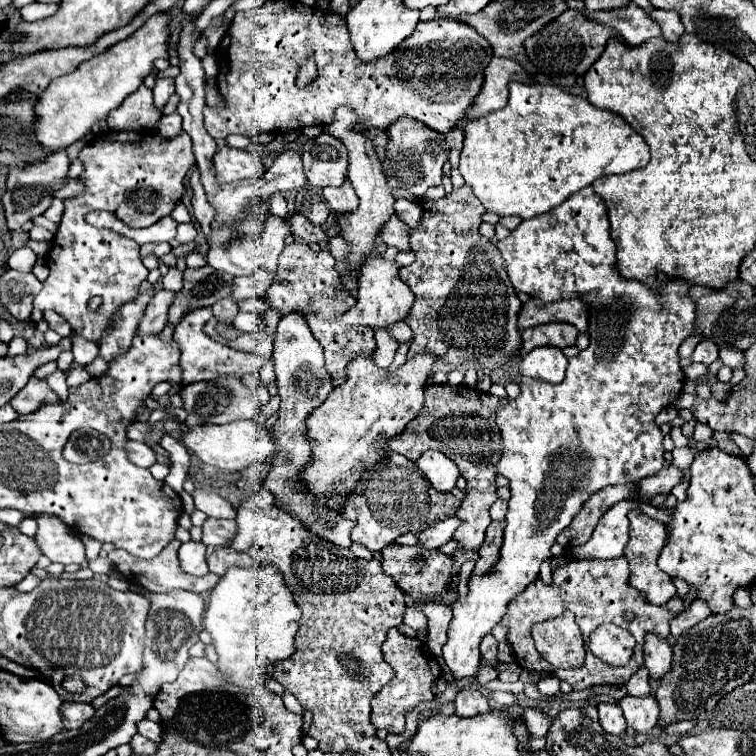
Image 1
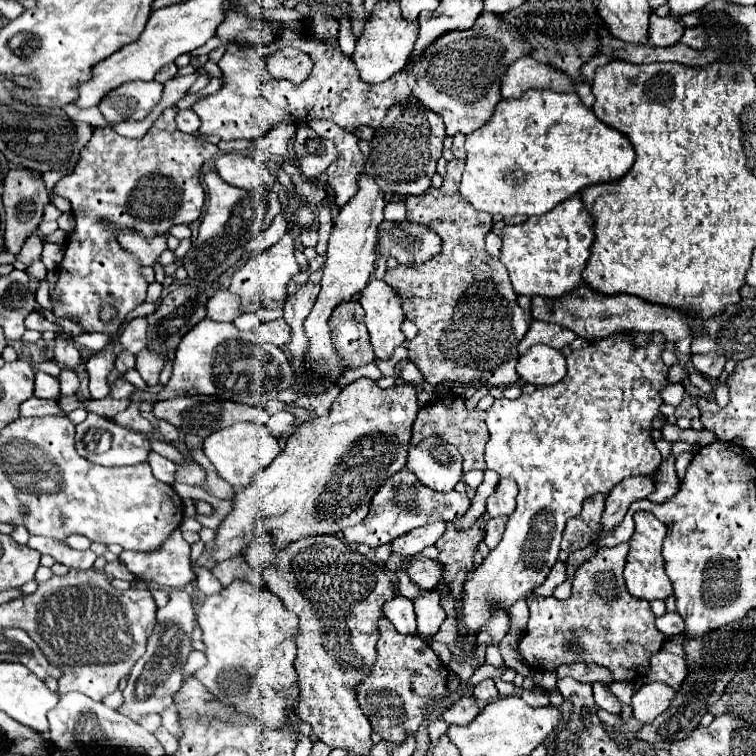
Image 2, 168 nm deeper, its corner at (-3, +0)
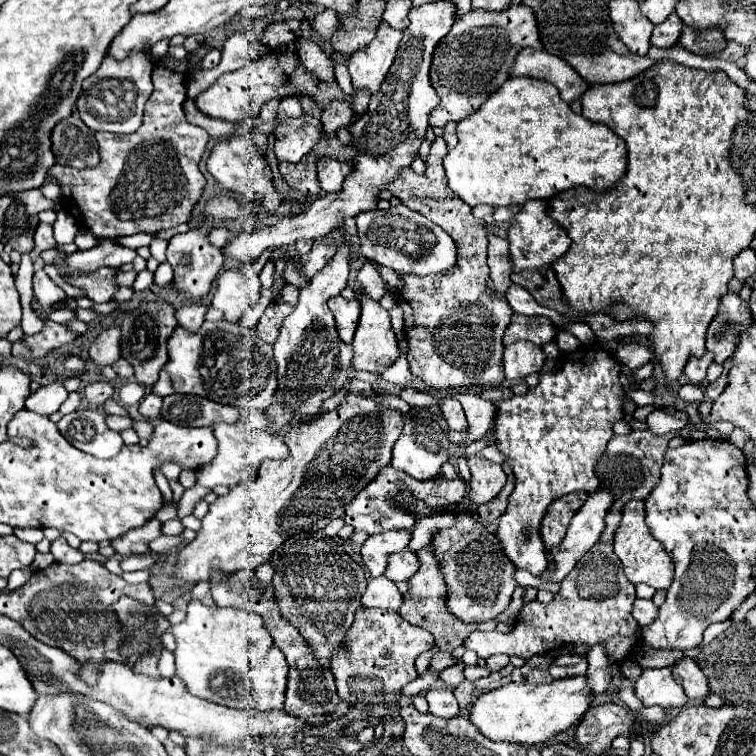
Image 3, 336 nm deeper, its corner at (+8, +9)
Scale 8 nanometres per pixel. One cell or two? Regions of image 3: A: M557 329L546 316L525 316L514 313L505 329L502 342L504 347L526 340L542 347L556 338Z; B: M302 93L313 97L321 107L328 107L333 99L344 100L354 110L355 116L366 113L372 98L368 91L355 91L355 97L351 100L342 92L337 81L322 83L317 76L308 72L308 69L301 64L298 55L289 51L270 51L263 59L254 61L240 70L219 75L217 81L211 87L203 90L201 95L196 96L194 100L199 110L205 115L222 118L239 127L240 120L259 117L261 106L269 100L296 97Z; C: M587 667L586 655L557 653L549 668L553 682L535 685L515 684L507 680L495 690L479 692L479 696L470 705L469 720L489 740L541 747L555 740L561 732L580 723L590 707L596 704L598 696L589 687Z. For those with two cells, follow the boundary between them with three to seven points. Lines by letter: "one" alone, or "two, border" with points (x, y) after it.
A: one
B: one
C: two, border (585, 675), (571, 675), (554, 679)

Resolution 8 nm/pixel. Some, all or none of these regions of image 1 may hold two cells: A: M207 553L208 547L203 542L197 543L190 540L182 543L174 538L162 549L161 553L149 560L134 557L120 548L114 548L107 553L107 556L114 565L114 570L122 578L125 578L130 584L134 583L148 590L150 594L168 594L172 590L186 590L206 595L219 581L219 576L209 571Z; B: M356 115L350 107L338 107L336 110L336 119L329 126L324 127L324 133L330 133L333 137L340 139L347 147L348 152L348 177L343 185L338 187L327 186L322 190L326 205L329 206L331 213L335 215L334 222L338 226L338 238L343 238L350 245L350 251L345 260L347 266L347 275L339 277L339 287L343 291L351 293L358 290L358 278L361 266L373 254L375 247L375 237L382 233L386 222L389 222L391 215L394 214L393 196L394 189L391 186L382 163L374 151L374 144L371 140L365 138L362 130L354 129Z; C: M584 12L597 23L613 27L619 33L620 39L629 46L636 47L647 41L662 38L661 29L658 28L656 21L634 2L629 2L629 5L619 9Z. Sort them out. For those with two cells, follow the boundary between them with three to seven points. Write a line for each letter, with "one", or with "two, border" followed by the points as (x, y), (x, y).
A: two, border (182, 543), (177, 551), (179, 565), (193, 575), (210, 572)
B: two, border (347, 179), (358, 199), (357, 205), (353, 210), (335, 215)
C: one

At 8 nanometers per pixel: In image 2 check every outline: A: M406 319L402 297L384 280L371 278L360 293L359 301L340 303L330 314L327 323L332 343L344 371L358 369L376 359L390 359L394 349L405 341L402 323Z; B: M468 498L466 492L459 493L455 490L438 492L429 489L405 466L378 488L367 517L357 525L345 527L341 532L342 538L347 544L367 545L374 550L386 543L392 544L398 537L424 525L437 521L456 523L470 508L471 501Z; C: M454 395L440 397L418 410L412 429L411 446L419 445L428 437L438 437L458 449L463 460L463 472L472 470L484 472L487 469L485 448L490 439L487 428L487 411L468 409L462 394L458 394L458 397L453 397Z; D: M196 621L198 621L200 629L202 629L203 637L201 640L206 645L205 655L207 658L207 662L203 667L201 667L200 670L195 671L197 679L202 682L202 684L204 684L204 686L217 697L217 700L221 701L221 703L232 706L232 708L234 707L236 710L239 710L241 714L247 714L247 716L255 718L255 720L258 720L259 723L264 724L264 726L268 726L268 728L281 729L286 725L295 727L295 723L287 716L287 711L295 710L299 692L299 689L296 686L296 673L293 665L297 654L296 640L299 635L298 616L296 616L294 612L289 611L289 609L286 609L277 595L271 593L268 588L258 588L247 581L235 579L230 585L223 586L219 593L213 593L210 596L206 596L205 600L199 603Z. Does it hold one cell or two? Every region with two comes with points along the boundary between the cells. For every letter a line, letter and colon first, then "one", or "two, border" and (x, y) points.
A: two, border (359, 301), (364, 313), (363, 323), (369, 333), (369, 342), (376, 358)
B: one
C: one
D: one

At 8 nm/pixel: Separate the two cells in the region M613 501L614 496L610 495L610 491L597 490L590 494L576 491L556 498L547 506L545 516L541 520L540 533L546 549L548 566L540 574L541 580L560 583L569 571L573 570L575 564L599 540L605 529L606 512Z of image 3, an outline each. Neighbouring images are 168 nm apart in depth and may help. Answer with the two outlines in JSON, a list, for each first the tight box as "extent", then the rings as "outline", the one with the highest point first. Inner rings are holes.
[{"extent":[540,490,614,582],"outline":[[[597,490],[588,495],[585,504],[577,510],[577,513],[573,515],[569,522],[569,526],[566,528],[566,534],[563,540],[557,546],[546,550],[546,558],[548,560],[548,566],[545,567],[543,573],[540,574],[541,580],[545,582],[562,582],[567,576],[570,570],[573,570],[575,564],[583,558],[584,554],[589,551],[589,548],[597,543],[603,529],[605,529],[606,512],[609,511],[609,507],[613,504],[614,496],[610,495],[610,491]]]},{"extent":[540,492,588,550],"outline":[[[570,492],[556,498],[547,506],[540,526],[541,538],[546,550],[557,546],[563,540],[571,518],[585,504],[588,495],[588,492]]]}]

